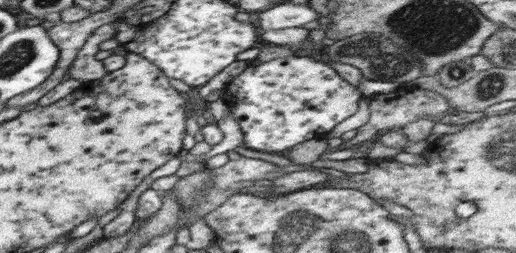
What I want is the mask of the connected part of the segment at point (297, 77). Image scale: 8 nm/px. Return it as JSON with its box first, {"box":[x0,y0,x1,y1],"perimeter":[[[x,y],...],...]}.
{"box":[224,56,363,154],"perimeter":[[[310,56],[253,60],[247,70],[225,86],[224,93],[245,135],[245,146],[277,154],[305,140],[326,136],[339,122],[357,112],[359,99],[363,98],[331,64],[317,62]]]}

